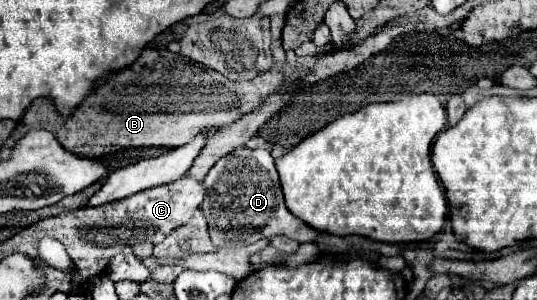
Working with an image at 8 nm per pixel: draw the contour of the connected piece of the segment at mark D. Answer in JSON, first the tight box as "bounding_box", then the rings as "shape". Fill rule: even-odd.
{"bounding_box":[202,148,320,242],"shape":[[[238,148],[214,164],[214,198],[202,202],[204,218],[214,220],[218,228],[264,228],[266,236],[288,236],[296,242],[314,242],[320,232],[308,228],[302,220],[288,212],[274,166],[268,150]]]}

